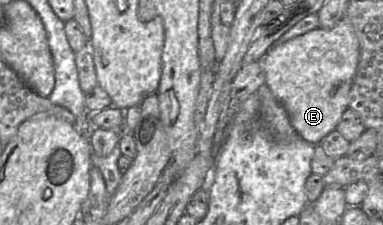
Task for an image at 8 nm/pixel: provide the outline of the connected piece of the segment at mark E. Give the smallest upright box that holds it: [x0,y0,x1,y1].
[257,17,359,145]

